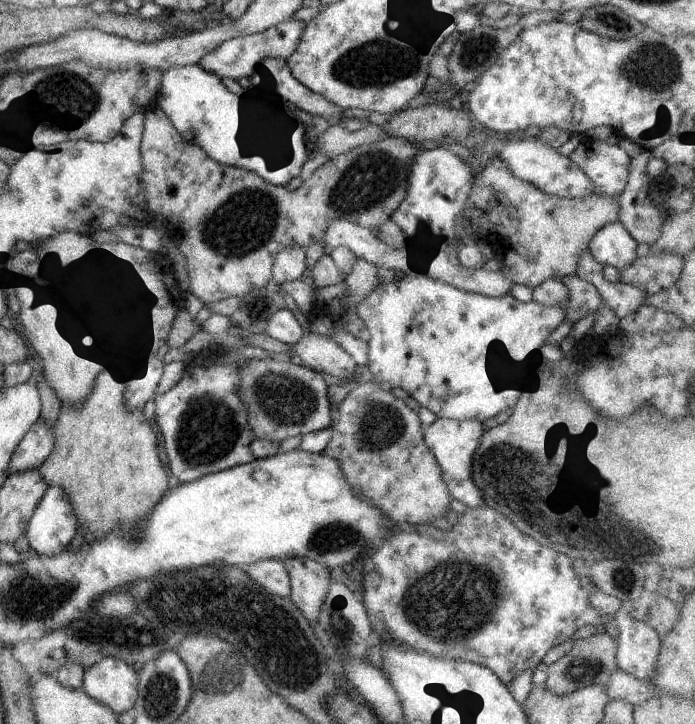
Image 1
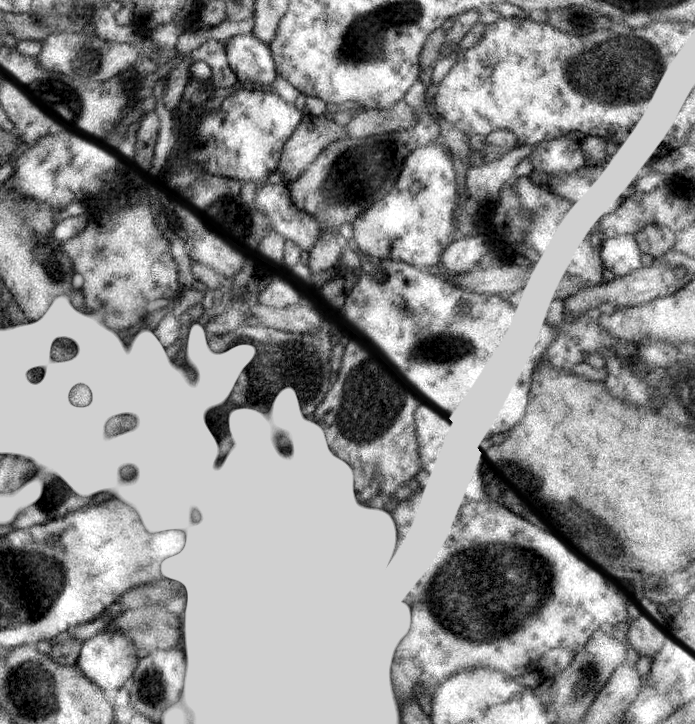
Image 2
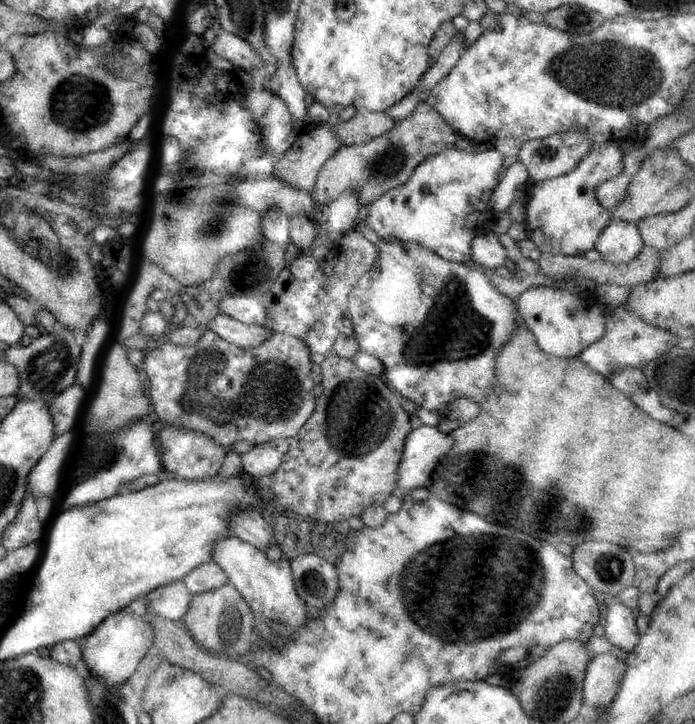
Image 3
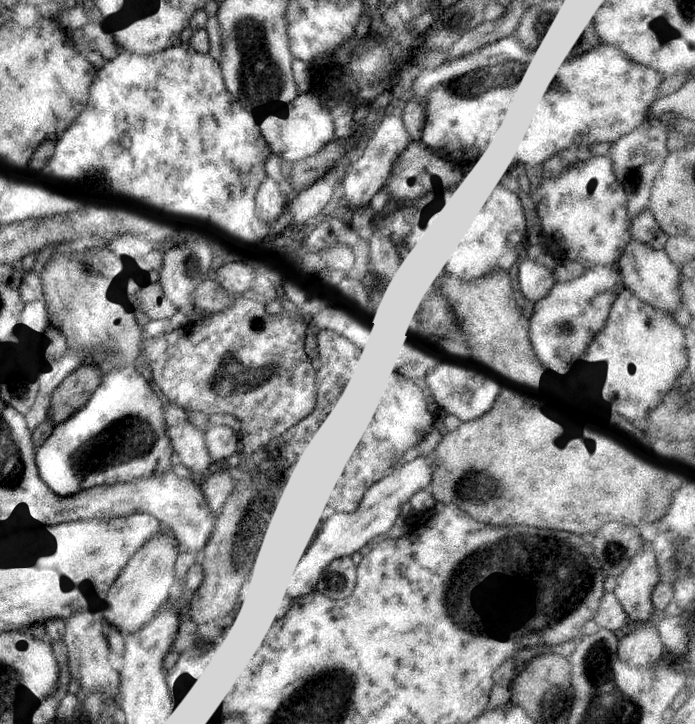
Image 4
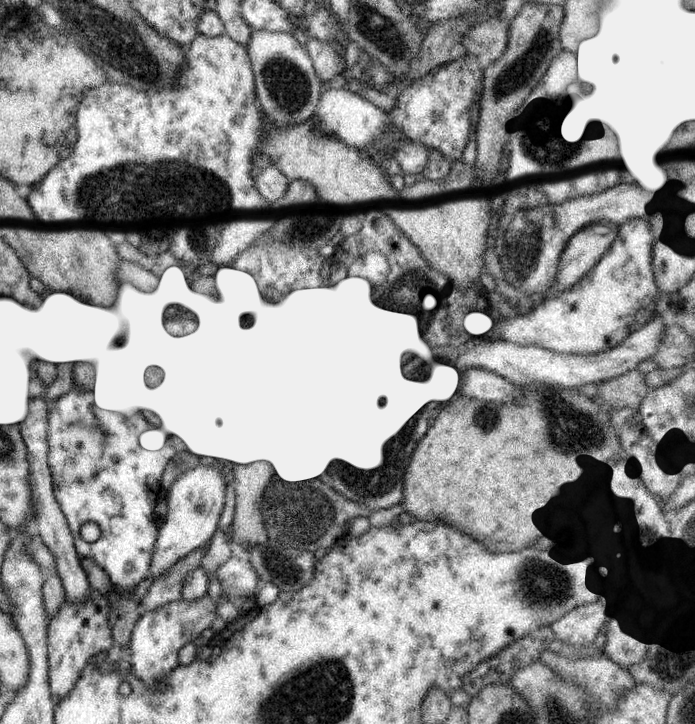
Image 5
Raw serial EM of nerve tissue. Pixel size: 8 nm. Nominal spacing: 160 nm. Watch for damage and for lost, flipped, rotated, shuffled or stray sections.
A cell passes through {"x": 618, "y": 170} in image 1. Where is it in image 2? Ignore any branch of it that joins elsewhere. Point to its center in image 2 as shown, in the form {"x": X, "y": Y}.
{"x": 558, "y": 156}

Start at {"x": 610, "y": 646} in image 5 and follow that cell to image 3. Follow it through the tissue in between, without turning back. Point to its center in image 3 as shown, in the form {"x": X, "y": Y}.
{"x": 602, "y": 683}

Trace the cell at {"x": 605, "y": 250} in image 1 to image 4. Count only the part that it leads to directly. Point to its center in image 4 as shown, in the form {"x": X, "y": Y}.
{"x": 650, "y": 274}

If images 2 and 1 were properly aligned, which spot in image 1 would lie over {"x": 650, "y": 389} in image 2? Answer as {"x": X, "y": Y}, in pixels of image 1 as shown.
{"x": 649, "y": 377}

